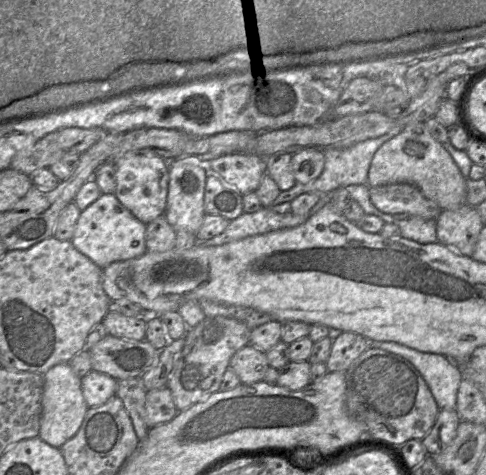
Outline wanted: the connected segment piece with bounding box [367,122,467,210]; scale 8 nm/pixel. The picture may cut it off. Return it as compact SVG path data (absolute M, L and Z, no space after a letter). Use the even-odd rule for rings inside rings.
M425 122L407 125L398 135L385 142L374 154L367 178L369 187L394 183L416 186L442 210L454 210L466 203L466 178L451 155L429 133Z

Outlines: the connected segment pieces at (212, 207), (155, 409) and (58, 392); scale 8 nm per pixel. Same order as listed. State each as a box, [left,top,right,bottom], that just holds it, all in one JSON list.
[[204,172,243,221],[145,386,177,429],[38,363,88,448]]

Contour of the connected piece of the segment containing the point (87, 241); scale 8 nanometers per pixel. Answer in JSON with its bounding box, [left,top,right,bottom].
[70,194,147,269]

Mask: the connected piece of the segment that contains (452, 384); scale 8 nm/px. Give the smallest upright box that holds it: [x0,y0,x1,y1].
[370,341,463,410]

